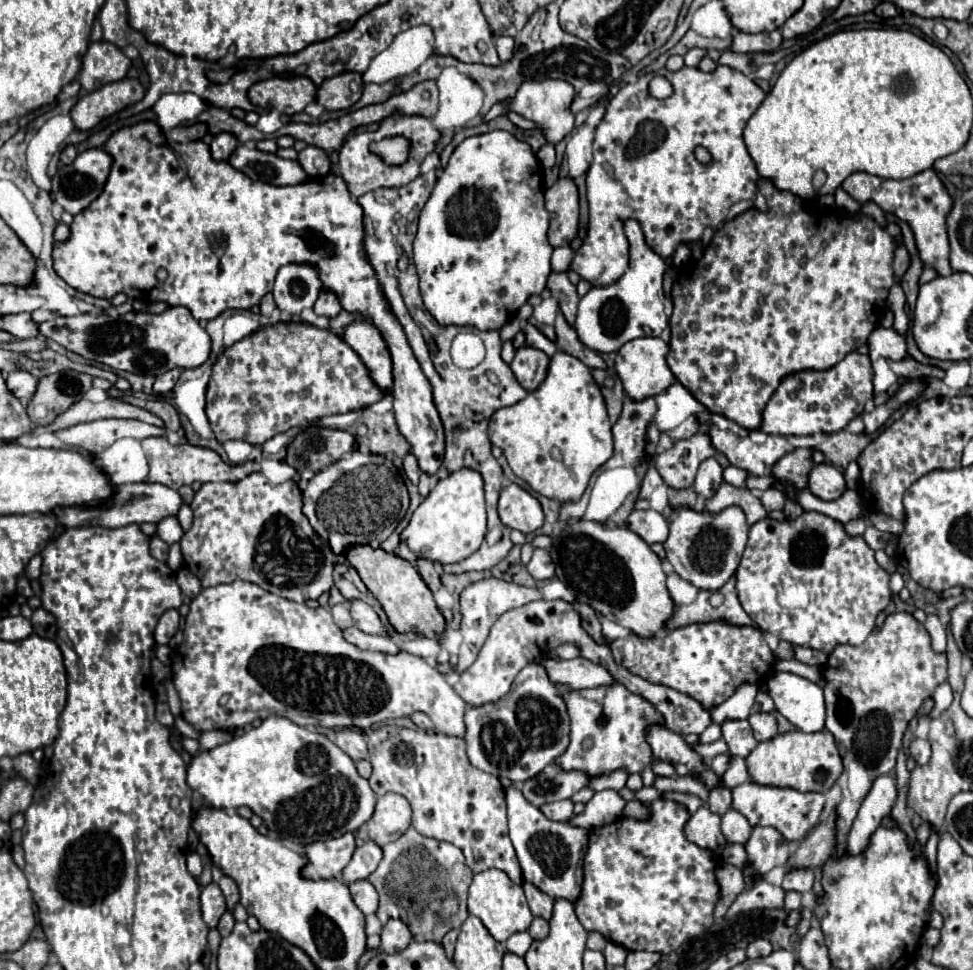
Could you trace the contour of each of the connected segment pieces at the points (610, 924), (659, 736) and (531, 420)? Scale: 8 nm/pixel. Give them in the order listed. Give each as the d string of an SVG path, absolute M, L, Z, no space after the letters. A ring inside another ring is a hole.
M642 787L638 789L636 793L636 799L640 803L644 803L648 809L650 809L650 817L646 821L636 821L636 819L628 819L628 817L620 817L624 821L620 821L620 827L614 831L608 833L606 829L608 827L600 827L600 829L592 829L590 835L588 835L588 851L586 851L586 857L584 857L584 883L582 883L582 893L580 893L580 899L576 899L574 903L574 909L576 909L576 915L580 919L580 923L584 925L586 931L598 931L602 933L606 939L614 941L614 943L620 943L624 945L628 951L654 951L654 953L672 953L676 951L684 941L692 939L692 937L698 937L702 935L712 923L714 923L714 907L716 907L716 901L718 901L718 881L716 881L717 861L714 859L714 853L708 851L708 849L702 849L698 847L696 843L688 841L686 835L684 835L684 825L686 821L690 819L690 813L686 807L682 807L680 803L672 801L672 799L664 799L662 793L656 789L656 787Z
M652 725L648 729L648 743L654 751L654 757L672 763L678 775L696 773L704 779L708 789L720 783L720 777L712 773L704 759L680 735L668 731L664 725Z
M556 351L550 357L550 365L546 371L546 379L540 383L538 389L530 391L526 399L512 407L504 407L496 411L490 419L490 439L494 445L498 445L504 451L504 457L508 459L510 469L514 471L516 477L524 479L534 491L552 497L560 503L566 501L578 501L580 495L584 493L588 479L592 473L606 463L612 457L612 423L606 415L606 405L602 399L602 393L598 385L592 379L590 369L580 363L580 359ZM552 451L560 451L560 459L552 457Z

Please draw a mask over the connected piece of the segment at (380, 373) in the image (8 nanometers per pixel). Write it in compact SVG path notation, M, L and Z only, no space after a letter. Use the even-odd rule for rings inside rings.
M352 321L344 329L344 341L360 355L364 365L370 369L370 377L384 391L392 391L392 359L384 337L372 321Z

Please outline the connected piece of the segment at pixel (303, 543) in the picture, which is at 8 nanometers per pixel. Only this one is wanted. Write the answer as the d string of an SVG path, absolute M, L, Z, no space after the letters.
M252 473L236 483L204 483L190 507L194 511L194 525L184 533L180 545L188 571L200 579L202 587L242 579L290 601L304 603L306 599L318 599L334 585L332 571L334 565L344 561L344 555L334 555L328 541L320 539L310 527L302 513L302 491L296 481L274 485L262 473Z

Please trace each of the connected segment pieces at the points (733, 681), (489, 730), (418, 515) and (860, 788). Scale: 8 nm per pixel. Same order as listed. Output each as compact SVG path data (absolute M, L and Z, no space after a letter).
M720 619L712 623L692 623L648 639L640 639L638 635L616 639L610 643L610 649L616 663L624 665L630 673L648 679L650 683L672 687L698 703L704 703L708 711L724 703L742 683L766 683L776 663L760 629L750 625L736 627Z
M538 663L526 665L514 679L508 695L496 703L470 707L466 713L466 745L470 763L496 777L524 783L536 777L568 745L570 719L564 701Z
M462 467L460 471L450 473L444 479L438 479L438 483L434 485L434 489L430 491L430 495L420 503L420 507L414 511L410 525L402 531L402 541L398 547L398 555L408 559L408 561L416 561L418 557L426 557L430 561L440 561L444 563L458 563L466 557L470 557L484 541L486 535L486 507L484 507L484 481L482 475L474 469Z
M896 611L886 617L884 625L874 629L872 635L862 645L840 645L834 647L834 651L828 655L828 661L824 665L824 701L826 701L826 729L834 735L836 745L840 749L842 761L844 761L844 773L838 779L838 785L842 789L842 799L836 807L838 821L836 821L836 849L834 857L844 853L844 843L850 831L850 825L858 813L860 803L868 795L872 783L876 777L886 775L894 771L898 749L902 747L904 731L912 717L918 715L918 709L922 707L924 699L932 697L934 689L946 681L946 653L936 653L930 643L930 635L924 629L920 621L914 619L914 615L906 611Z

